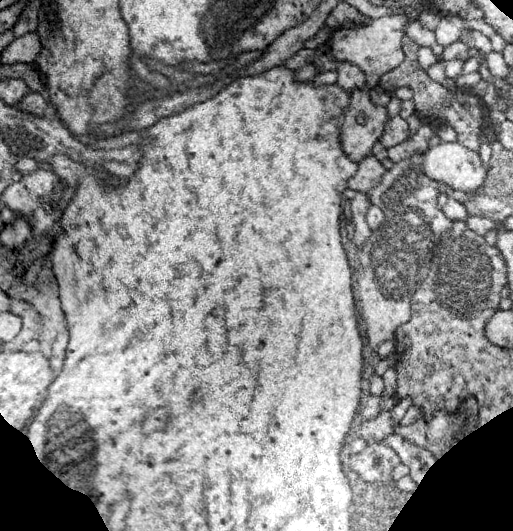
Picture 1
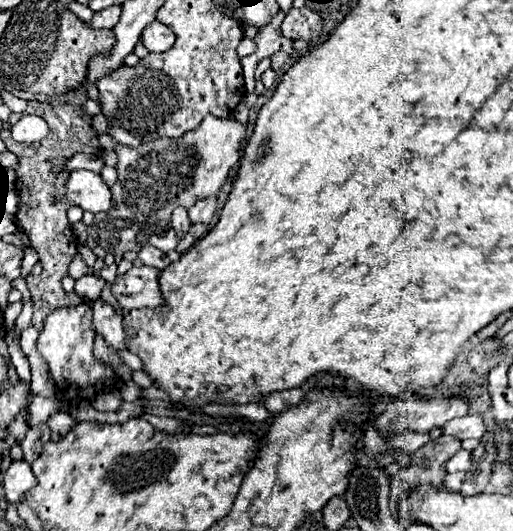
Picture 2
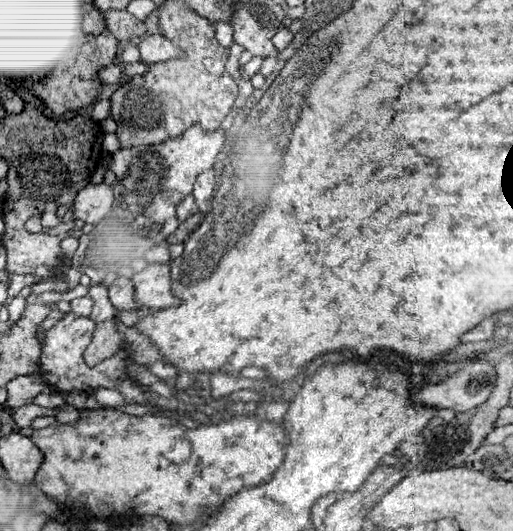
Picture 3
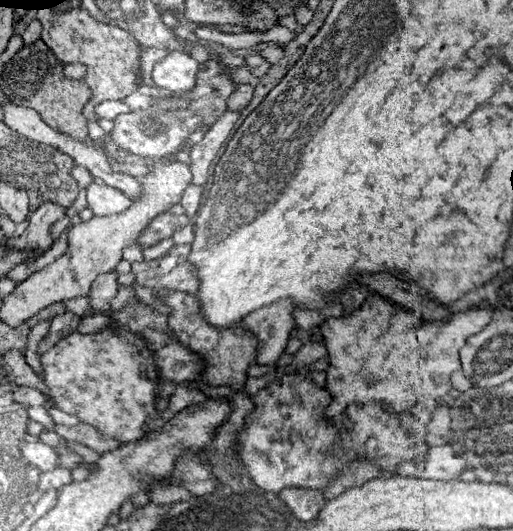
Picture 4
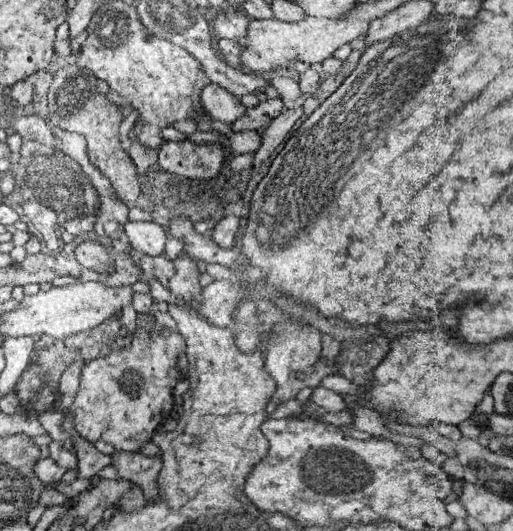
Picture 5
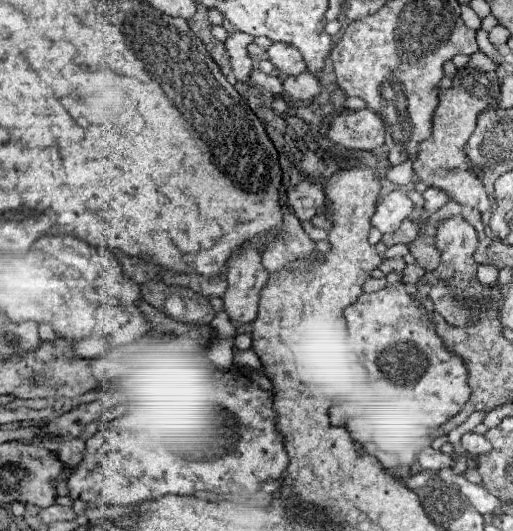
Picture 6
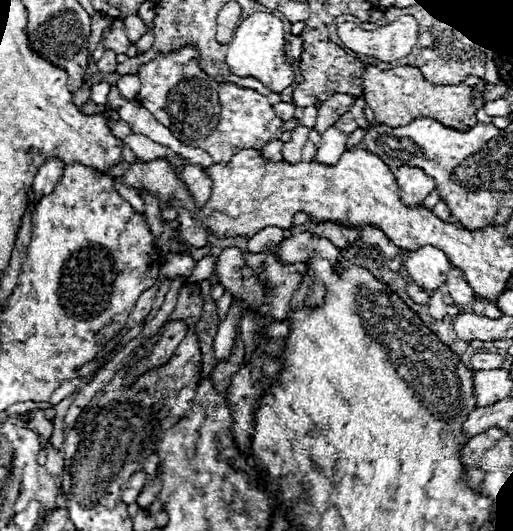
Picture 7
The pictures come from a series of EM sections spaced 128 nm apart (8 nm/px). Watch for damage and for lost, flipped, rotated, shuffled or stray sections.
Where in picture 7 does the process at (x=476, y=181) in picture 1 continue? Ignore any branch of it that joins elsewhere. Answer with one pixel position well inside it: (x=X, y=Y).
(x=333, y=143)

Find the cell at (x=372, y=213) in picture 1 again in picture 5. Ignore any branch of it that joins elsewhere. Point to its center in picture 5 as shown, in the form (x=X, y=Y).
(x=224, y=233)

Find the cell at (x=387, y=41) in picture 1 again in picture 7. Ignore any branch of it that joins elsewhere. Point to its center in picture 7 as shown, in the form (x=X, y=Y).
(x=219, y=118)

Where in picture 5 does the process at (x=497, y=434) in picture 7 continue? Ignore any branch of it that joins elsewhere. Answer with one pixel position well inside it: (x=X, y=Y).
(x=450, y=0)

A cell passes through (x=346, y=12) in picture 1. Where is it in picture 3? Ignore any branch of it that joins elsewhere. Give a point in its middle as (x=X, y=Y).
(x=66, y=414)

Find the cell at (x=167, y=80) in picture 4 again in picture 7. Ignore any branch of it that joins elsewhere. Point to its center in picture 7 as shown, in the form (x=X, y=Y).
(x=426, y=267)

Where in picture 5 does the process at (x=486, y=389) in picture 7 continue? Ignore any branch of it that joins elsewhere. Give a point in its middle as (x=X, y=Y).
(x=411, y=15)

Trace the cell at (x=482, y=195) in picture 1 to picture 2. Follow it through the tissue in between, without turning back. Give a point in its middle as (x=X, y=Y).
(x=43, y=216)

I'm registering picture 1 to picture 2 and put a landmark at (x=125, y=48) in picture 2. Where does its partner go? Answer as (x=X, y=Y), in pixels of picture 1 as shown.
(x=512, y=295)

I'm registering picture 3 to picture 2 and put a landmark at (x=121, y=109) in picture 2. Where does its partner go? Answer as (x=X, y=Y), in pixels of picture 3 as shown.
(x=120, y=112)

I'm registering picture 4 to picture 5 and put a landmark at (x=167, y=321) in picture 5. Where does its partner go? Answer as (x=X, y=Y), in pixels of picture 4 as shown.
(x=136, y=292)

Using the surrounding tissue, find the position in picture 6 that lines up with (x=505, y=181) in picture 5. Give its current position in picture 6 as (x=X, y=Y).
(x=30, y=131)

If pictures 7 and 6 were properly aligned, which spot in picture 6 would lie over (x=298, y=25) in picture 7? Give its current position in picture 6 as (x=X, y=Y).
(x=502, y=279)

